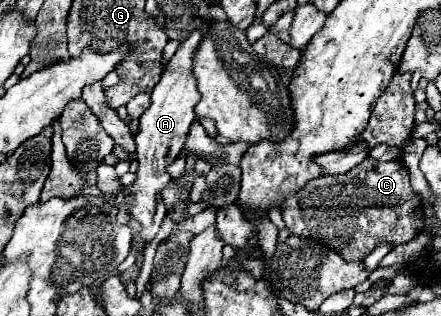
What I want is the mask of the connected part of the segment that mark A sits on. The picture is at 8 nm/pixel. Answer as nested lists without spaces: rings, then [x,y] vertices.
[[[195,30],[191,32],[177,48],[173,58],[169,60],[167,68],[161,74],[161,80],[155,84],[155,90],[151,94],[151,106],[141,116],[141,130],[135,136],[137,142],[137,180],[131,186],[125,186],[125,194],[119,194],[115,198],[115,206],[119,208],[119,222],[127,224],[131,218],[141,224],[139,236],[143,240],[153,240],[159,232],[159,226],[167,214],[163,202],[157,202],[157,194],[167,186],[171,180],[169,174],[165,174],[165,168],[175,160],[175,156],[181,152],[181,144],[185,144],[185,136],[189,132],[191,122],[195,120],[195,104],[199,102],[197,92],[197,80],[193,76],[193,56],[203,38],[203,32]]]

